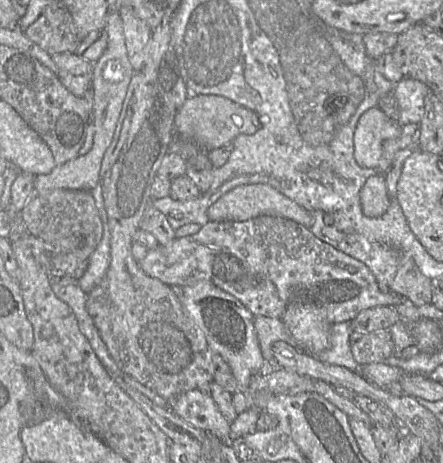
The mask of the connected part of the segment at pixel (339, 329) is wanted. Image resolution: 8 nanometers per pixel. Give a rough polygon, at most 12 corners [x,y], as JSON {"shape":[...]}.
{"shape":[[351,323],[332,324],[329,345],[317,357],[358,371],[350,349]]}

